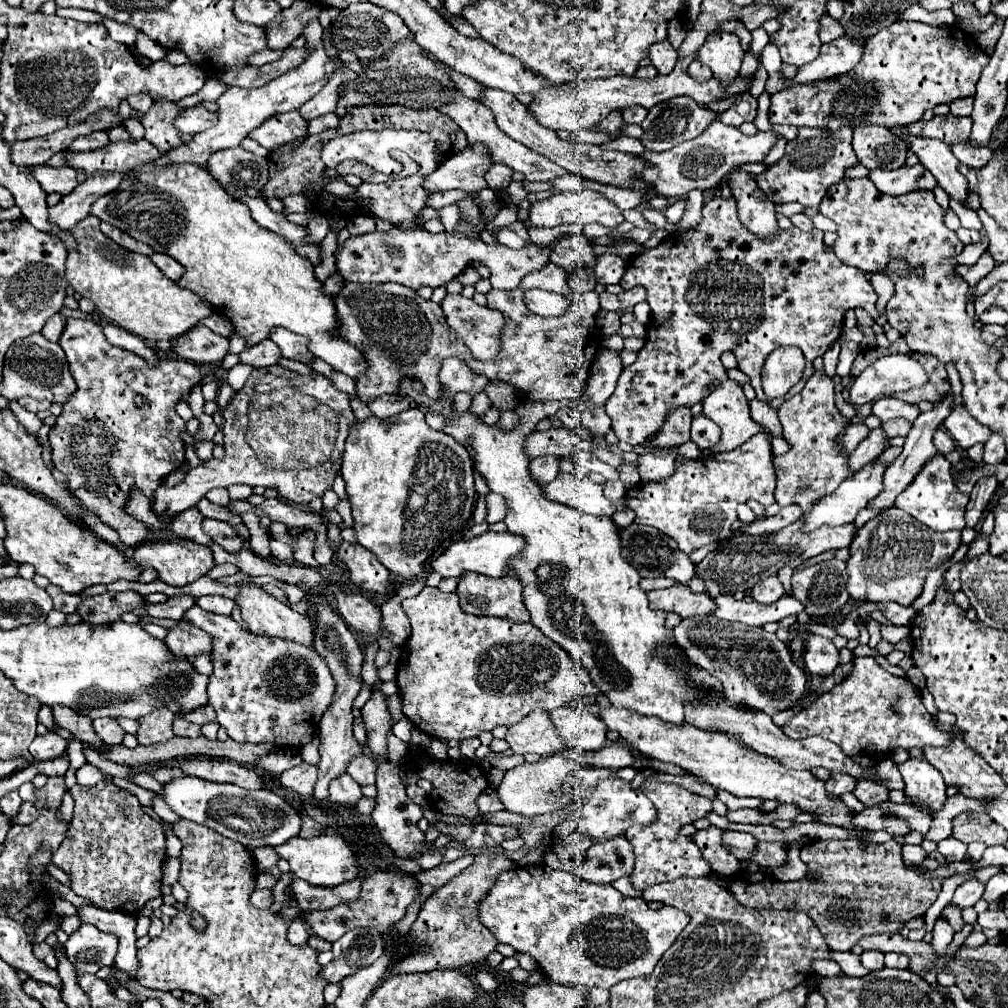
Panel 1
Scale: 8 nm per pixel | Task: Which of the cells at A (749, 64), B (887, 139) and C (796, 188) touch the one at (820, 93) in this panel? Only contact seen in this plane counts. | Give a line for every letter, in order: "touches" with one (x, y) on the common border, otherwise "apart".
A: apart
B: touches (872, 124)
C: touches (825, 129)

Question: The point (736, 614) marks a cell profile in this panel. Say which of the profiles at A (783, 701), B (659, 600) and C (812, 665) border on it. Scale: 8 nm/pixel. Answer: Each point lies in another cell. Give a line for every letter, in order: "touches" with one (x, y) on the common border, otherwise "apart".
A: touches (724, 620)
B: touches (716, 604)
C: apart

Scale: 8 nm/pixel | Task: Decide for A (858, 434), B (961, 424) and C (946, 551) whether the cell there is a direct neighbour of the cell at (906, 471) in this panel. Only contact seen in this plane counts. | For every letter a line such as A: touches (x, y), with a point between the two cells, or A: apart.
A: apart
B: touches (946, 417)
C: touches (886, 509)

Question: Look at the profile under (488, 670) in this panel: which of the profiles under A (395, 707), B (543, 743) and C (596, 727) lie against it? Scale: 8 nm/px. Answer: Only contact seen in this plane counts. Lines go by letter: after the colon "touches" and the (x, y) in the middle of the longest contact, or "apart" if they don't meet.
A: touches (401, 703)
B: touches (527, 714)
C: touches (561, 705)

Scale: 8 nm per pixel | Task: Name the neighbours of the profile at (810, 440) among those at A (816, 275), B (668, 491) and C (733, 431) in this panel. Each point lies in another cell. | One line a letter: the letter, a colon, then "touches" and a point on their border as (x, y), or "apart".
A: touches (796, 393)
B: touches (776, 478)
C: apart

